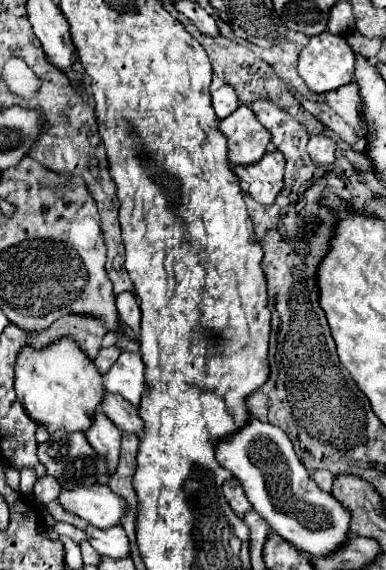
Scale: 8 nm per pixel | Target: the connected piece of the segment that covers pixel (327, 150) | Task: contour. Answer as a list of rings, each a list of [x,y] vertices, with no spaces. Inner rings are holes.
[[[315,135],[307,143],[307,151],[317,165],[331,165],[335,161],[335,143],[325,135]]]

